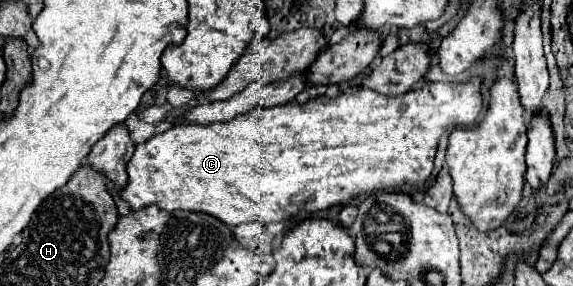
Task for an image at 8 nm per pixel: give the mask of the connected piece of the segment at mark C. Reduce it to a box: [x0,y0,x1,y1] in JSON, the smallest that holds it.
[121,77,483,225]

